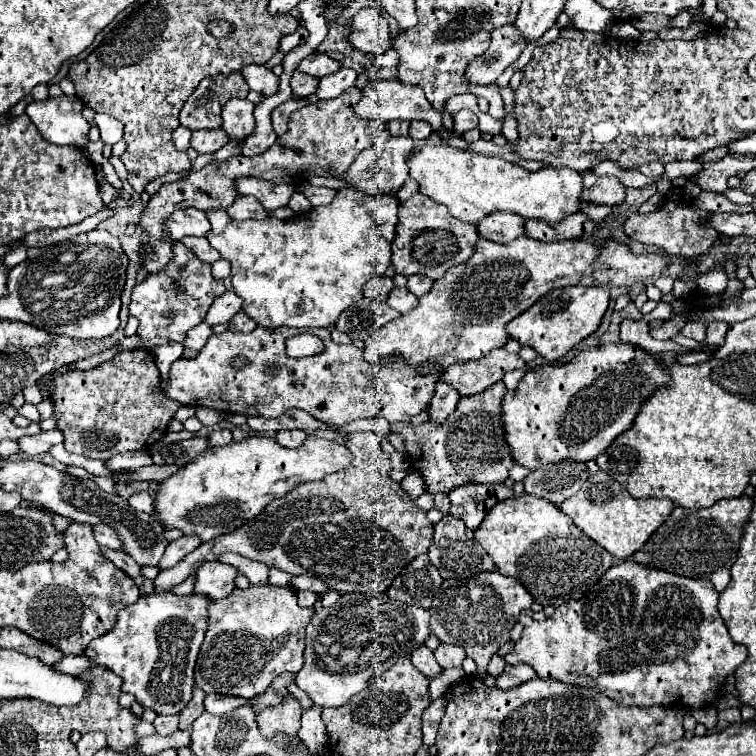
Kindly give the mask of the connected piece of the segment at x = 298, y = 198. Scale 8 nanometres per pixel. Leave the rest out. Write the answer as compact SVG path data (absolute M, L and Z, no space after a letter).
M295 192L295 194L291 196L291 200L289 200L289 208L291 208L293 212L301 214L301 212L307 212L307 210L311 208L311 202L307 202L307 198L303 198L301 192Z

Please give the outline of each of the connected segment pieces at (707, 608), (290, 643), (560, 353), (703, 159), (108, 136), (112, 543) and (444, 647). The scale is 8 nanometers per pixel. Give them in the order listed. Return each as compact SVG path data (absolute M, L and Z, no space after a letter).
M623 560L613 564L581 600L561 604L551 618L523 628L521 640L505 656L505 662L525 662L535 668L539 678L591 686L621 706L703 708L717 698L719 684L723 686L725 678L747 658L745 646L731 640L717 610L717 600L719 592L707 580L683 578L667 570L647 570L647 566Z
M251 586L249 590L233 590L227 598L209 602L209 628L205 632L205 642L195 666L195 684L207 694L231 694L241 698L253 698L265 692L271 680L283 672L299 672L303 666L303 642L305 626L313 618L313 608L299 608L295 592L291 588L279 586Z
M567 286L557 288L539 298L527 312L519 314L507 324L507 332L523 346L535 348L539 356L549 362L563 358L575 344L593 334L601 324L601 318L609 304L609 290L605 286Z
M727 145L714 148L699 156L700 163L717 162L728 153Z
M97 114L97 116L95 116L95 126L97 126L99 132L101 132L103 144L113 146L113 144L119 142L121 136L123 136L123 124L121 124L117 118L111 118L111 116L107 116L107 114Z
M93 526L93 530L95 530L95 540L99 542L101 548L111 548L111 550L121 548L121 542L119 542L113 528L109 528L109 526Z
M439 644L433 654L435 654L435 660L439 662L441 668L461 666L461 662L465 658L463 648L461 646L455 646L455 644Z

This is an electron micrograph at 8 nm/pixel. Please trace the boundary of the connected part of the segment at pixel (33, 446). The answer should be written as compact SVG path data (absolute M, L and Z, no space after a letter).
M47 430L47 432L39 432L37 436L25 436L17 440L21 446L21 452L25 454L43 454L47 452L53 444L63 442L63 434L61 430Z

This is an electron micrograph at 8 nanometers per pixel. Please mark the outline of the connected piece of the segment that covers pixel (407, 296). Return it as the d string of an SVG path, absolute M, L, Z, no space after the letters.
M393 288L389 294L389 300L387 300L387 304L393 306L395 310L399 310L401 314L413 310L417 306L417 302L419 302L419 298L415 294L411 294L407 288Z

